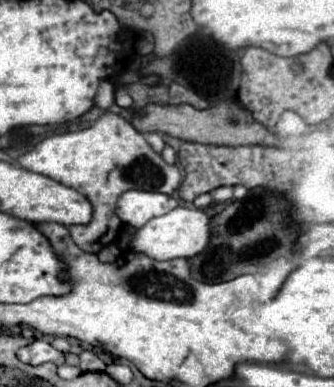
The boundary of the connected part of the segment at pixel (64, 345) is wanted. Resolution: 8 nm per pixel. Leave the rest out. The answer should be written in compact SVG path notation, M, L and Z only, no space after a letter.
M53 338L53 340L51 340L51 346L57 348L57 350L61 350L63 353L74 353L77 355L83 350L80 345L69 344L67 338Z

